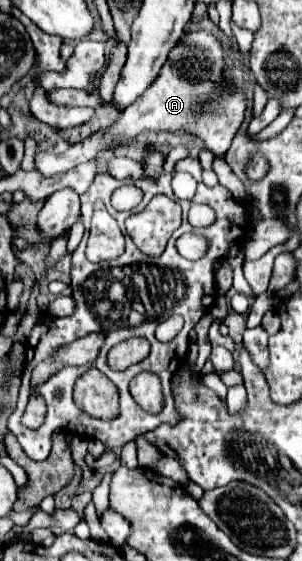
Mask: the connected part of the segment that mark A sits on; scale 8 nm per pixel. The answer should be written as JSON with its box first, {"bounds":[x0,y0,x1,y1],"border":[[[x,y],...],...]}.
{"bounds":[35,31,245,175],"border":[[[193,31],[181,37],[181,43],[169,53],[169,59],[165,67],[161,69],[161,75],[155,79],[155,83],[137,99],[137,103],[129,105],[119,119],[107,127],[99,129],[97,133],[91,133],[83,141],[71,145],[65,153],[53,155],[37,151],[35,165],[37,171],[43,175],[55,175],[69,171],[77,167],[79,163],[95,159],[101,151],[117,149],[123,143],[133,141],[143,131],[177,131],[185,129],[195,135],[199,135],[207,149],[213,151],[217,157],[225,155],[225,151],[231,145],[231,139],[237,133],[237,127],[243,121],[245,113],[245,93],[241,89],[229,89],[225,87],[221,79],[223,71],[223,53],[221,43],[207,31]]]}

